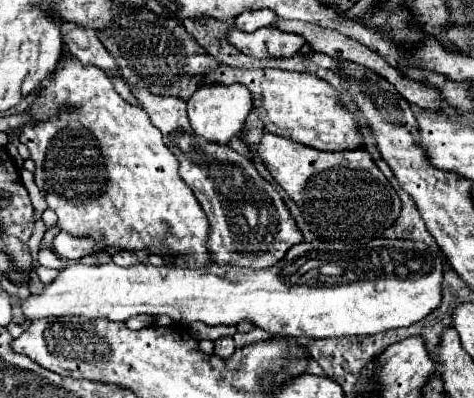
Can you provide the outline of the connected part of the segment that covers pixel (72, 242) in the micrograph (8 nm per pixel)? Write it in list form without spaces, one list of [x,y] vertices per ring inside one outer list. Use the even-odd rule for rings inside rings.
[[[60,232],[54,238],[54,252],[64,260],[78,260],[94,254],[94,240],[76,238],[76,236],[70,236],[68,232]]]

